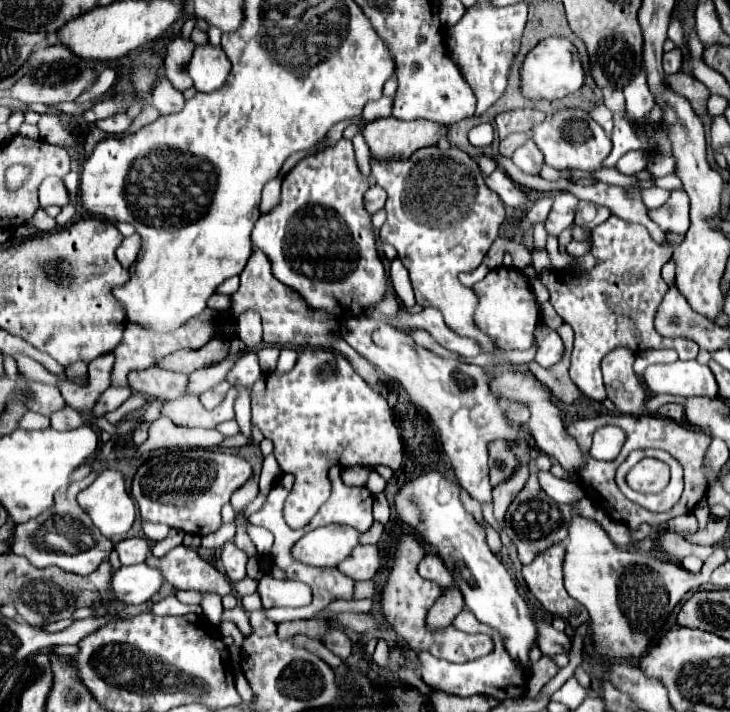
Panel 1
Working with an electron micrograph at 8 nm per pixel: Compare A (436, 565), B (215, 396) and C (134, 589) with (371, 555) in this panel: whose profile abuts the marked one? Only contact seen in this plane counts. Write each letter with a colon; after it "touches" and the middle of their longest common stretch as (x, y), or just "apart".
A: apart
B: apart
C: apart

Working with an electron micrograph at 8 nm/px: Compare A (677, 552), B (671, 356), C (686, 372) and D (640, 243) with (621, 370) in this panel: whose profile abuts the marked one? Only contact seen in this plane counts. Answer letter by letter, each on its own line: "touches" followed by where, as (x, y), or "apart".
A: apart
B: touches (633, 367)
C: touches (644, 385)
D: touches (601, 361)

